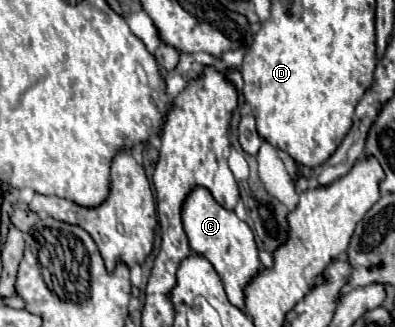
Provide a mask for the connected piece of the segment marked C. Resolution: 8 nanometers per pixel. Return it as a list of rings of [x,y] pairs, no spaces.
[[[193,187],[193,191],[187,195],[181,211],[183,229],[187,233],[189,245],[195,253],[201,253],[211,261],[215,267],[219,279],[223,281],[225,293],[233,305],[239,309],[245,309],[243,303],[243,287],[257,275],[261,269],[261,261],[257,257],[257,245],[253,239],[253,231],[245,221],[241,221],[233,211],[223,209],[205,187]]]

